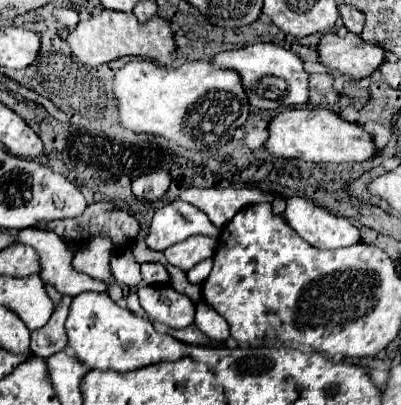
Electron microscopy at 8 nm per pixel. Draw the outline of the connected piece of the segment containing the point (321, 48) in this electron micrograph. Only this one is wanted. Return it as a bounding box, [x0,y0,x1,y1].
[317,34,385,80]

